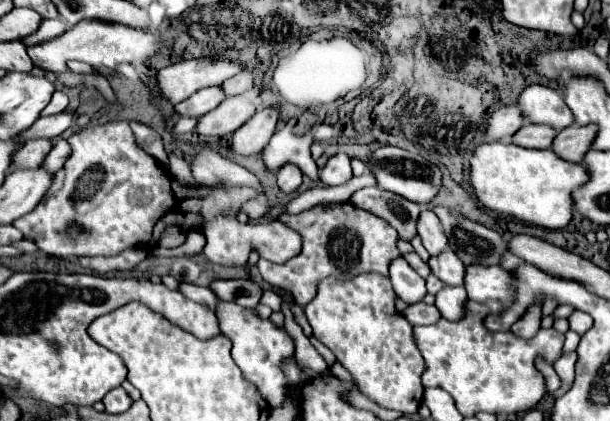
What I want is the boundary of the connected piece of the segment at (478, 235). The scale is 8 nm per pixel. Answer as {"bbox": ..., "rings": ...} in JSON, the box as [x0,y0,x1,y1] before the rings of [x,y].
{"bbox":[433,207,507,265],"rings":[[[433,207],[433,213],[445,229],[449,247],[465,265],[497,265],[507,251],[507,243],[497,231],[447,207]]]}

